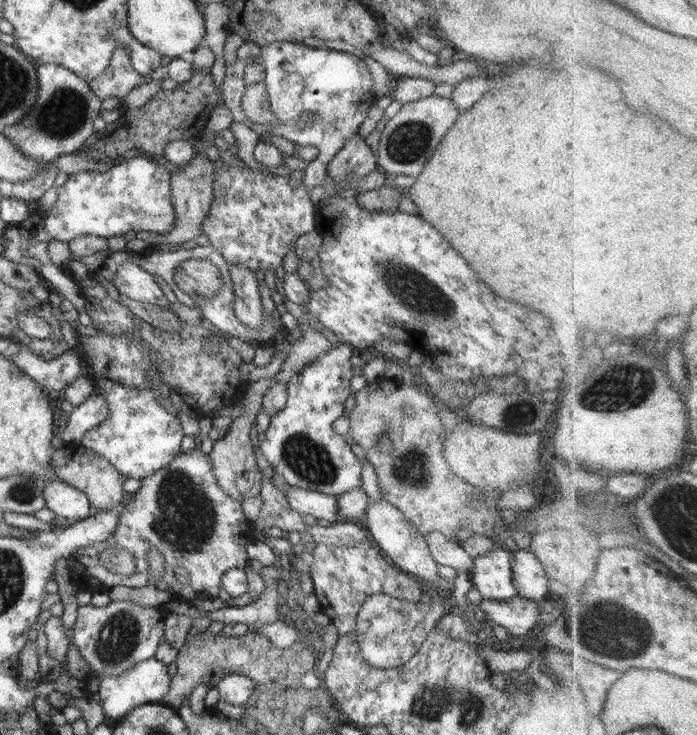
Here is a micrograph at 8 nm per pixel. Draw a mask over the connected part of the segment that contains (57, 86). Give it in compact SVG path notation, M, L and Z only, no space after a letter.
M40 64L36 65L35 72L38 79L38 92L37 99L33 104L34 108L26 114L24 120L20 120L12 126L4 127L1 133L8 140L11 140L14 146L26 155L26 158L38 162L53 162L59 156L78 151L91 136L96 135L93 121L97 117L101 117L103 100L92 92L89 82L74 74L70 69L57 64Z

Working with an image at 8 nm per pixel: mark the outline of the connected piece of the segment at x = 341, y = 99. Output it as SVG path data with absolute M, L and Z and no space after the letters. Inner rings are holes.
M274 41L261 47L256 58L238 59L234 65L227 67L224 77L222 100L226 108L232 112L234 120L249 123L249 119L241 108L246 85L238 82L242 78L240 61L262 63L266 71L265 83L269 93L271 110L276 116L276 124L253 124L254 129L262 136L270 133L281 136L298 146L314 146L318 148L318 156L307 164L303 171L303 185L310 191L322 184L326 179L326 167L334 155L358 133L359 126L368 116L368 111L378 96L373 91L373 76L367 64L360 57L347 53L323 48L310 47L303 43L290 41ZM302 116L313 116L314 120L303 124Z

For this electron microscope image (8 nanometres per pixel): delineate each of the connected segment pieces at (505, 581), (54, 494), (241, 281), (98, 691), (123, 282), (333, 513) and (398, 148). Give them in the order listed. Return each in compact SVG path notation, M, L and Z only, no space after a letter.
M496 546L490 552L487 551L473 558L473 567L470 570L471 581L476 590L480 591L482 599L502 602L518 596L512 580L511 556L512 552L508 548Z
M54 479L43 488L46 508L68 520L83 521L94 513L87 494L62 479Z
M230 264L229 273L235 294L233 302L236 319L250 329L260 330L263 307L260 302L256 273L241 264Z
M152 657L135 664L122 674L102 676L98 682L87 683L85 693L90 700L102 705L106 717L121 719L133 708L160 702L168 694L170 683L171 676L168 675L168 666Z
M125 262L118 267L113 280L120 294L140 303L169 308L168 299L162 293L154 276L133 262Z
M287 484L285 497L288 499L290 508L301 515L308 514L308 516L313 516L316 519L323 518L331 523L337 523L338 496L309 491Z
M432 95L425 99L403 104L394 118L389 120L381 132L378 142L379 169L394 175L417 177L448 129L458 120L460 110L450 98Z

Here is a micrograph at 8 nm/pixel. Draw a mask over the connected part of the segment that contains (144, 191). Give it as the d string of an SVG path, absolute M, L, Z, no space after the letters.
M146 156L124 159L107 171L84 171L69 175L61 187L57 187L58 200L54 208L45 211L45 227L53 243L68 242L77 236L122 236L130 230L164 234L175 228L177 219L171 203L171 171Z

